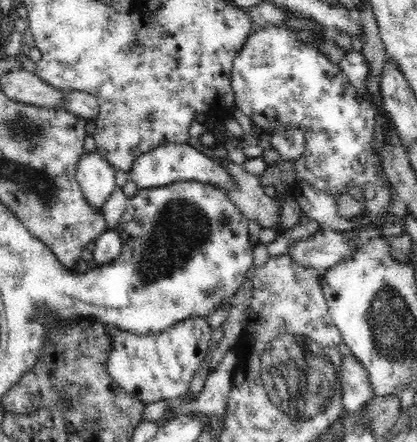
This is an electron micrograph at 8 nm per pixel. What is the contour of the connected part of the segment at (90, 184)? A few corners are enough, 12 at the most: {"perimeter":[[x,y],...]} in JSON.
{"perimeter":[[85,152],[76,178],[86,201],[100,210],[114,191],[116,170]]}

